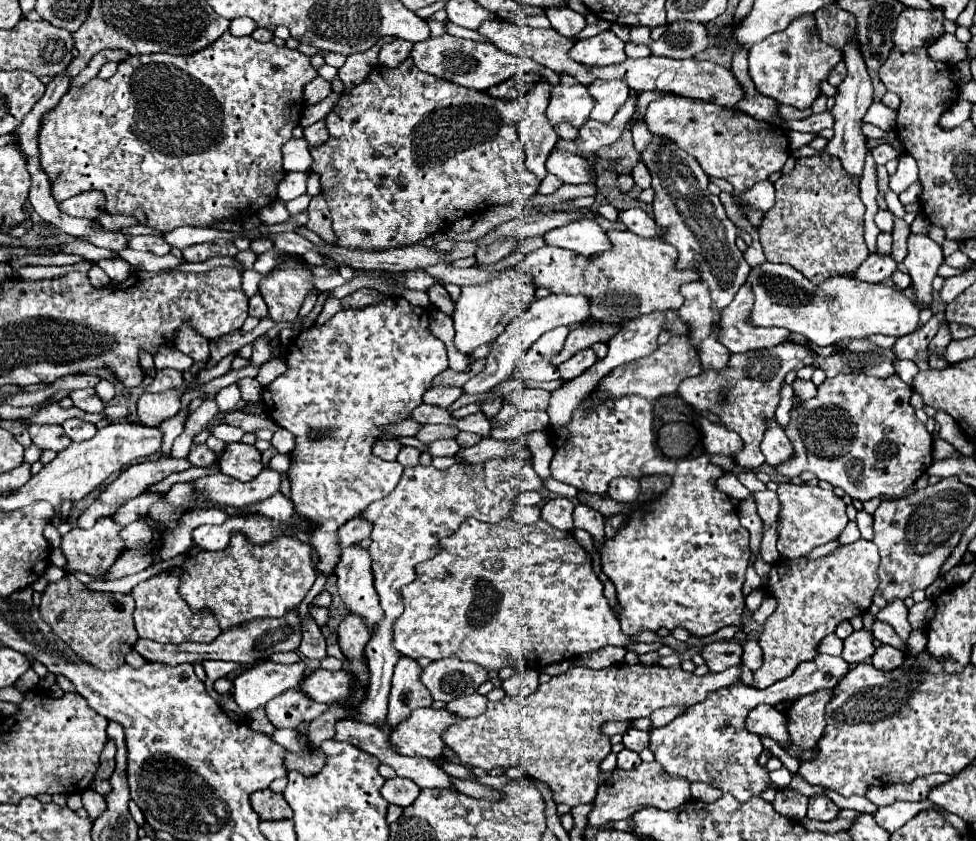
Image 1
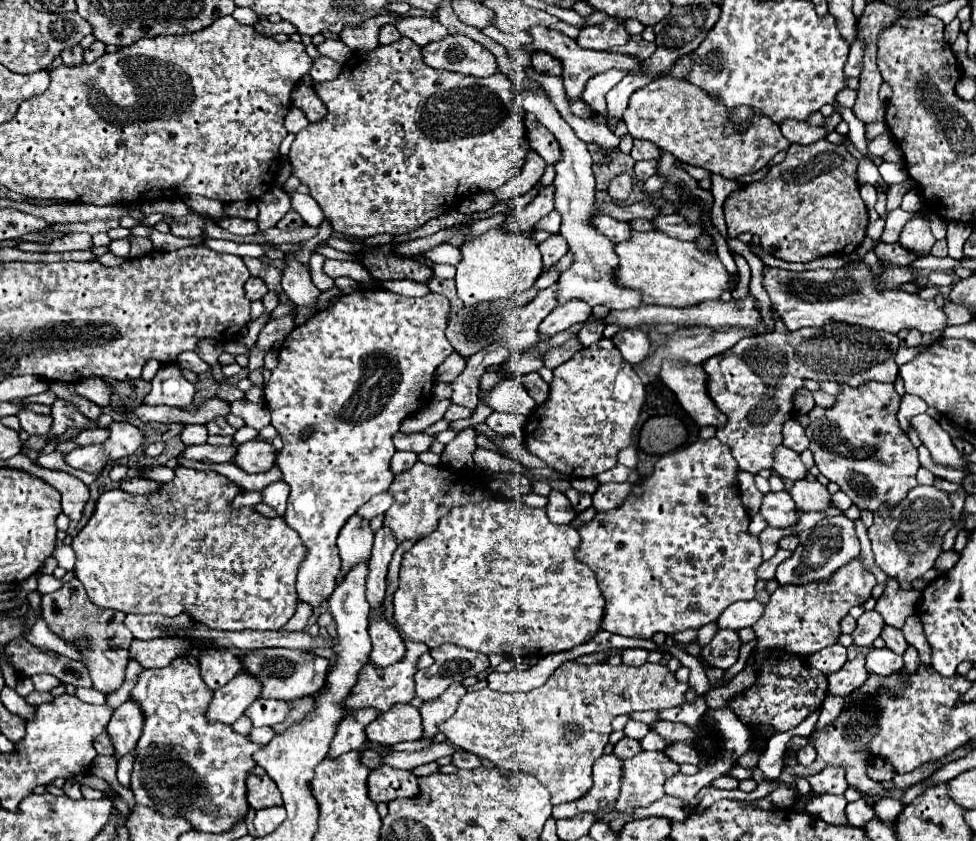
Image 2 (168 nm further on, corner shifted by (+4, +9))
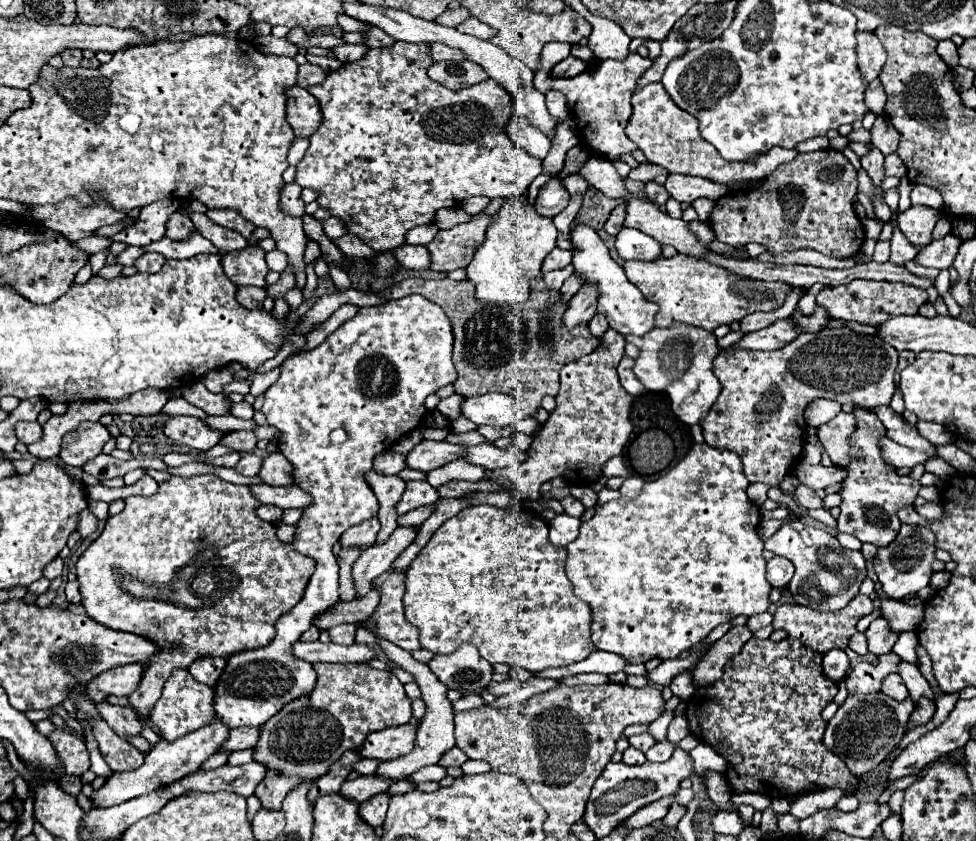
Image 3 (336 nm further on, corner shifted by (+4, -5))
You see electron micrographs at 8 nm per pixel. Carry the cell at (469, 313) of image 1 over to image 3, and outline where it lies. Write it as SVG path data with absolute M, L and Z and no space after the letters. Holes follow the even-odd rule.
M514 196L510 198L500 212L494 216L492 224L486 230L486 240L476 248L472 262L466 268L466 278L476 286L476 300L484 300L484 302L512 302L512 304L522 304L528 300L530 296L530 282L532 278L536 278L540 274L540 266L542 260L546 258L546 254L556 246L556 228L552 224L550 218L538 216L534 212L534 208L530 208L526 204L524 196Z

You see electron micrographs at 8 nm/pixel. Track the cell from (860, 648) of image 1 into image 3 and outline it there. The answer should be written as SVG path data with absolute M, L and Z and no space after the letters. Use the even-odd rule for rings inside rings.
M876 618L864 634L868 640L868 652L874 656L888 654L898 640L898 634L888 632L888 624L884 624L884 618Z

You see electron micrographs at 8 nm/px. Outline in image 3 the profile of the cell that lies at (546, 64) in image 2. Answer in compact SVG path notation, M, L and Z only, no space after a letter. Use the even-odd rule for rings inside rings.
M568 56L552 68L552 78L572 78L572 76L578 76L580 72L584 72L584 68L586 68L586 64L582 60Z

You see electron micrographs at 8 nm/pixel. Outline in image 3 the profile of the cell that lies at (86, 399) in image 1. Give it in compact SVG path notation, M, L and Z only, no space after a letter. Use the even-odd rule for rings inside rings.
M82 422L76 432L64 436L60 458L70 466L80 468L86 460L100 454L108 440L110 434L100 422Z

